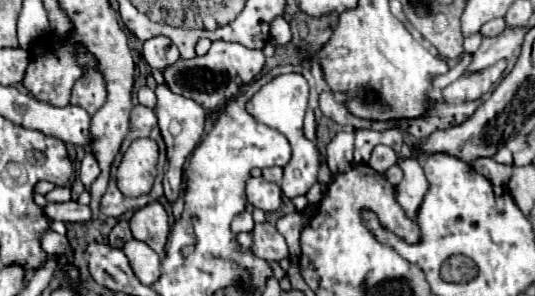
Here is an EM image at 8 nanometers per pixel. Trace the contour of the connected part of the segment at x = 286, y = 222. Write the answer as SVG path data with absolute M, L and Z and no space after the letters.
M290 212L284 214L282 218L278 218L276 228L278 232L286 238L288 244L288 252L290 252L290 260L296 262L300 258L300 232L306 224L306 216L302 212Z

